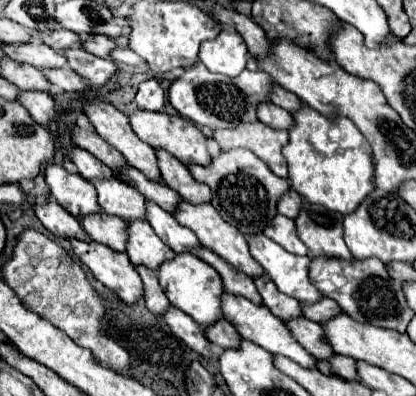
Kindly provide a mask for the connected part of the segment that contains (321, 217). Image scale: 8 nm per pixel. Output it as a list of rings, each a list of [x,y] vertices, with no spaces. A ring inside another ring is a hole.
[[[301,202],[301,214],[295,218],[297,236],[309,248],[309,256],[351,258],[343,240],[343,216],[321,204]]]

